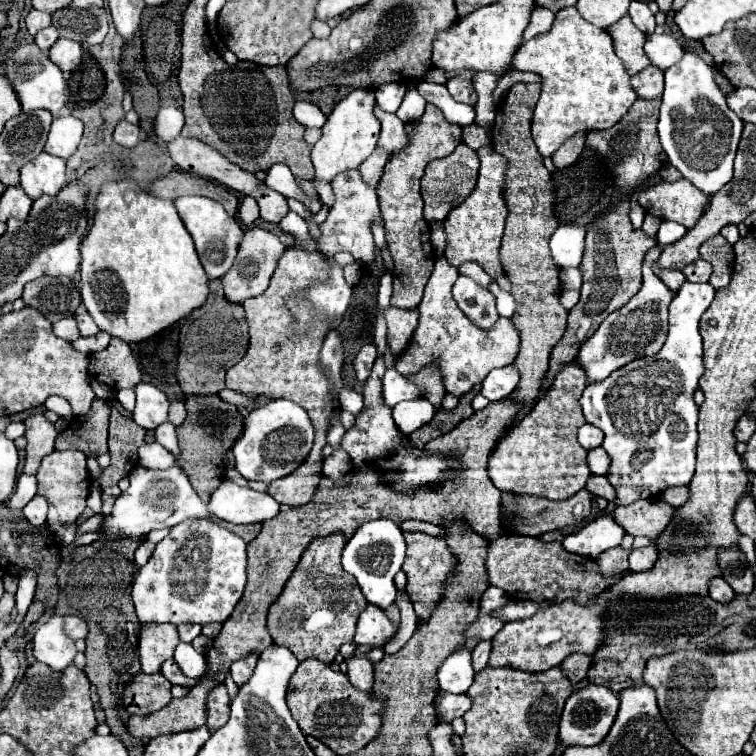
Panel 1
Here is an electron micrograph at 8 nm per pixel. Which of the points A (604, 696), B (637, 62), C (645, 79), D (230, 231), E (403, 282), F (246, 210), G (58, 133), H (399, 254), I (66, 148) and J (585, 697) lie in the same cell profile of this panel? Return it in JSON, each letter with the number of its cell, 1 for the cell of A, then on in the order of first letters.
{"A":1,"B":2,"C":3,"D":4,"E":5,"F":6,"G":7,"H":5,"I":7,"J":1}

